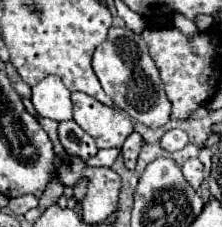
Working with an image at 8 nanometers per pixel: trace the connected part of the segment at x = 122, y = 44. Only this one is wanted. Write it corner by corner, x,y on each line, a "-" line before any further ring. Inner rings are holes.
110,27
106,41
98,45
92,55
92,67
106,95
112,97
116,109
126,111
130,117
148,127
162,127
170,119
172,105
164,95
164,83
160,79
160,71
154,59
150,57
148,45
144,43
142,35
130,29

